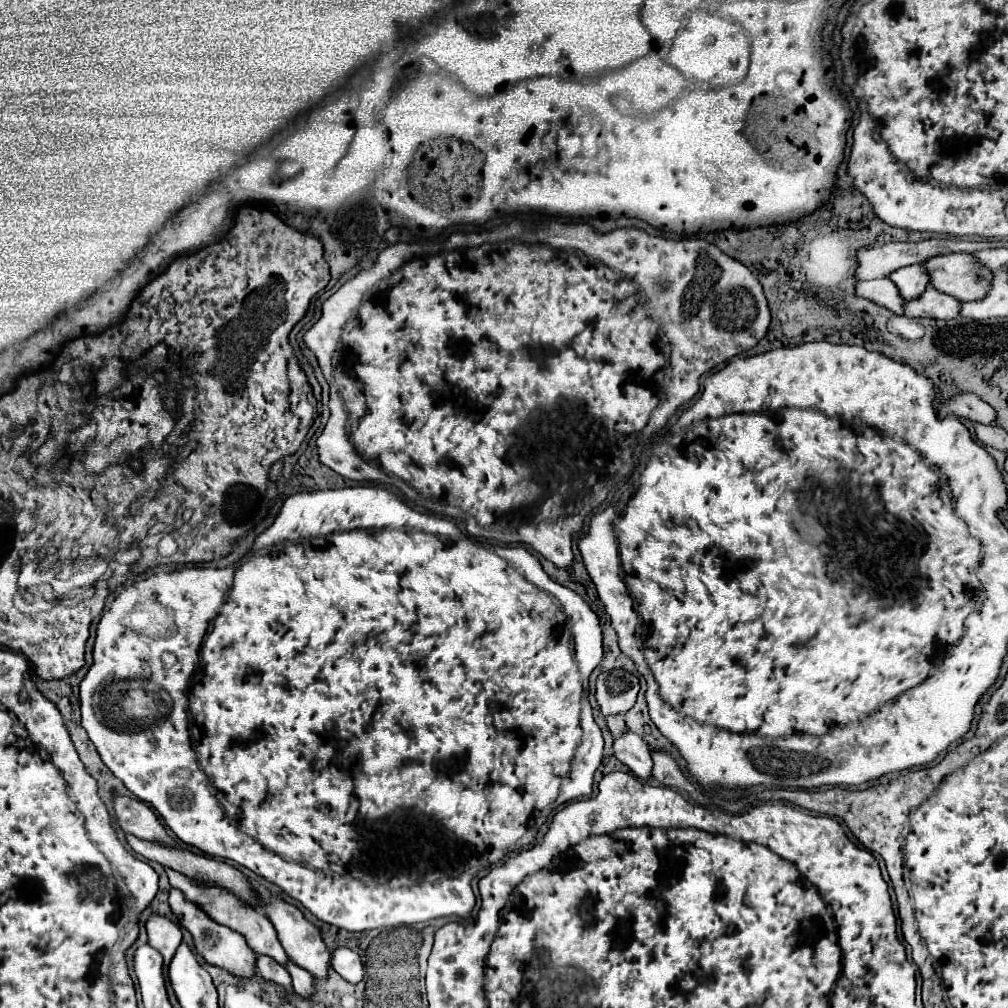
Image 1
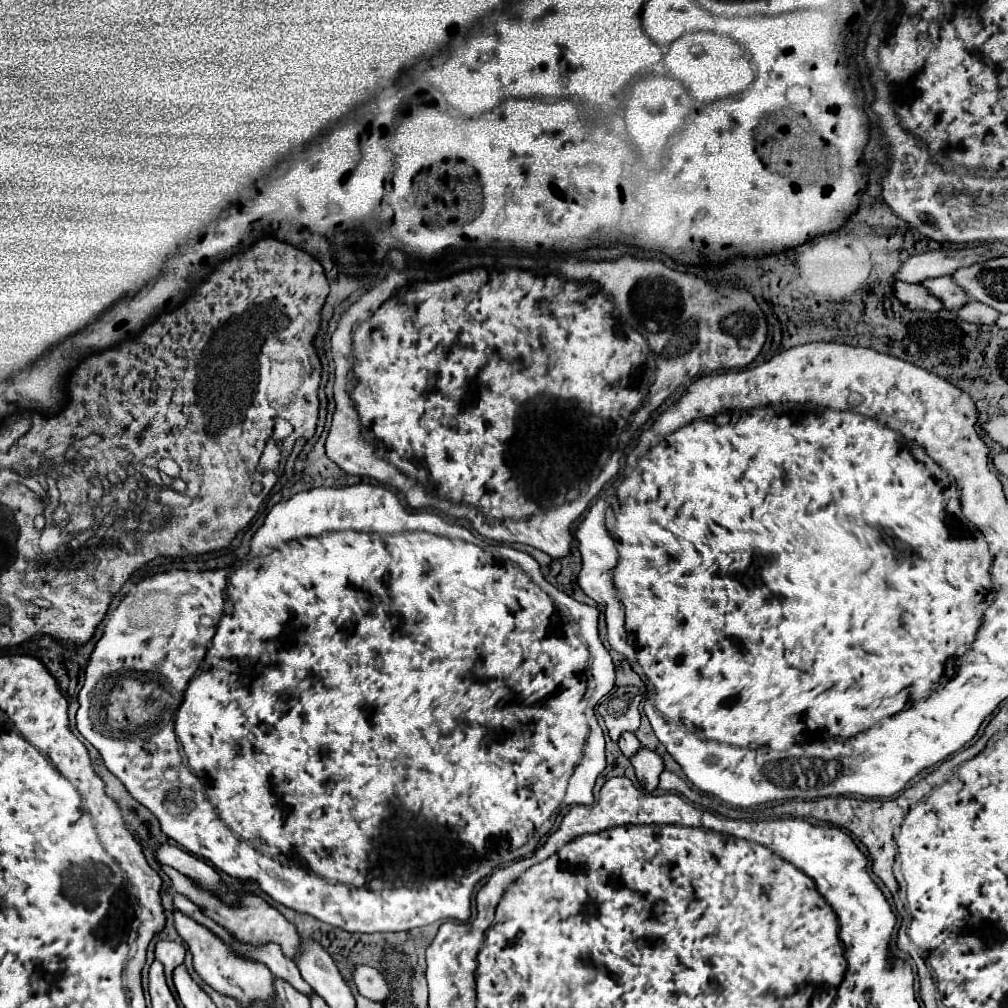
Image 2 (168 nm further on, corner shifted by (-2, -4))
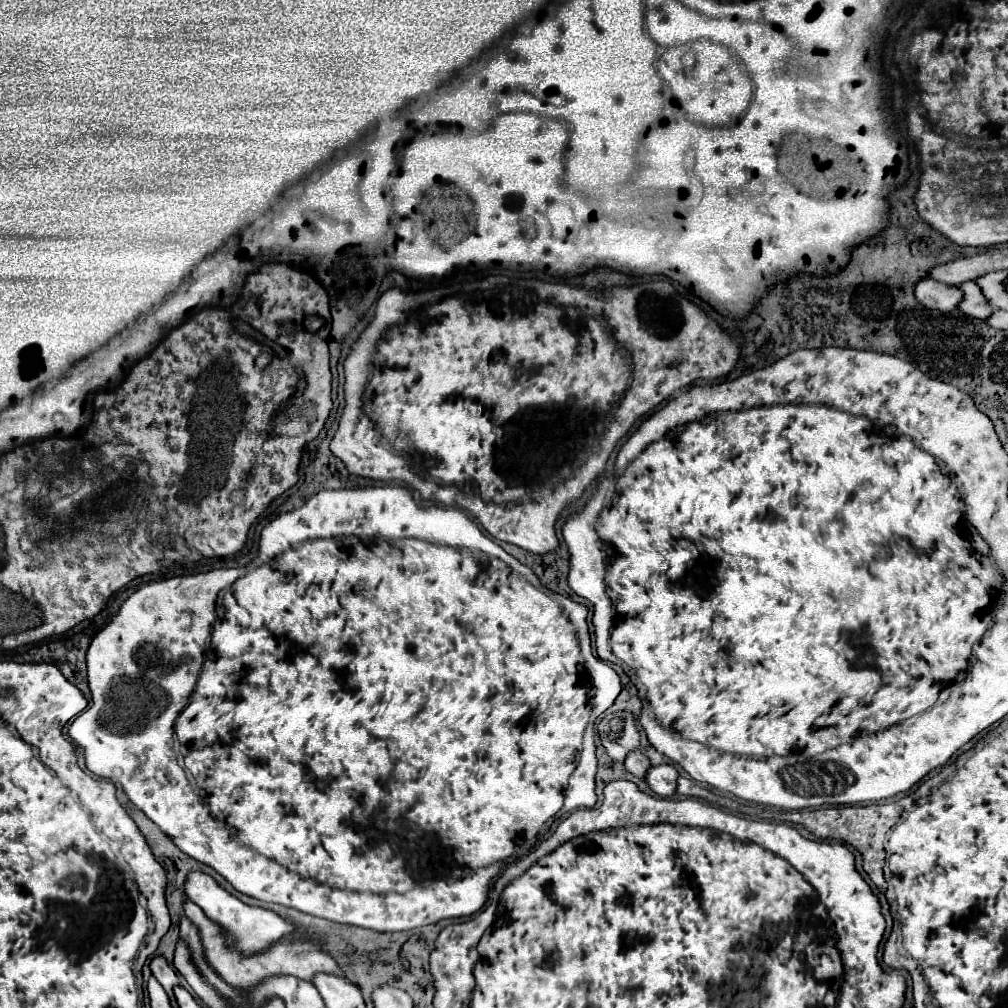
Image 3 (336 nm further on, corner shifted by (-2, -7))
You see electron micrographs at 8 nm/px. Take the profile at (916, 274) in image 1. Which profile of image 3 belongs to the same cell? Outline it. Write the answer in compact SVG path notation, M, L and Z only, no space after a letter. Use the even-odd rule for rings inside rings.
M964 282L960 288L964 292L964 300L960 302L960 310L972 318L986 320L992 314L992 306L988 304L988 300L984 300L980 286L976 282Z

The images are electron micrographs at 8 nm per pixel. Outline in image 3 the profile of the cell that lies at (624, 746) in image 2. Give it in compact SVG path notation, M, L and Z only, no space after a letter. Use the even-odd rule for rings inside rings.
M634 750L628 754L628 758L624 760L624 766L630 774L634 774L636 778L646 778L646 772L650 768L650 760L640 752L640 750Z

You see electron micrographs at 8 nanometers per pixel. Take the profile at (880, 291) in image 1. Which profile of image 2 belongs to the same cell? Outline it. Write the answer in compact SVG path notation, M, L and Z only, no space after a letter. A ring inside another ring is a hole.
M896 281L894 283L894 297L908 309L924 309L924 311L940 311L942 309L942 303L930 295L928 289L920 287L918 283L916 285L910 285L910 283L904 283L904 281Z

